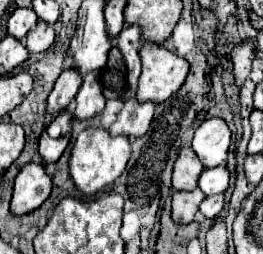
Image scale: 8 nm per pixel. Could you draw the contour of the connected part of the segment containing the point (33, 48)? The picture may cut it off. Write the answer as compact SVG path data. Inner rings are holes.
M38 22L26 36L28 52L44 52L54 44L54 28L46 22Z

